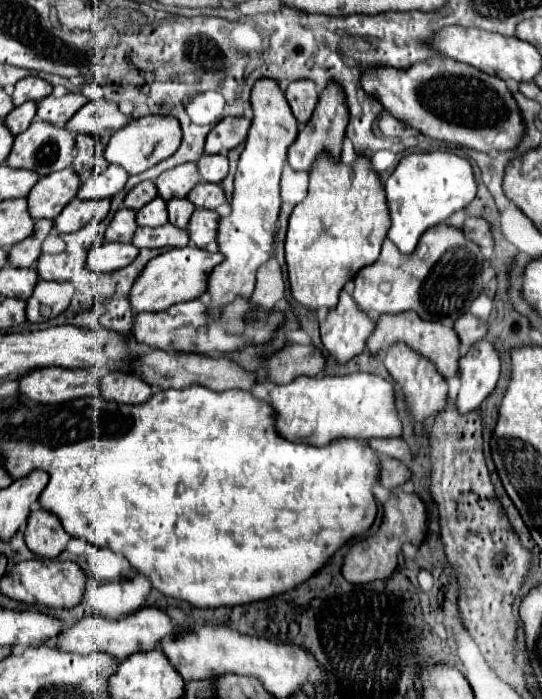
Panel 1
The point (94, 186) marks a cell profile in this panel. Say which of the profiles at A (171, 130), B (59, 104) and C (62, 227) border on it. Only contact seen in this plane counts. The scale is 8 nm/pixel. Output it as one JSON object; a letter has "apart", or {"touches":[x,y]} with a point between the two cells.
{"A":{"touches":[121,167]},"B":"apart","C":{"touches":[94,198]}}

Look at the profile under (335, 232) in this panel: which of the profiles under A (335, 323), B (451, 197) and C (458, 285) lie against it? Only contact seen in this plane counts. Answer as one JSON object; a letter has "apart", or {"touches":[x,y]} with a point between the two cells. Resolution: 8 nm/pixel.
{"A":{"touches":[336,303]},"B":{"touches":[387,208]},"C":{"touches":[371,262]}}

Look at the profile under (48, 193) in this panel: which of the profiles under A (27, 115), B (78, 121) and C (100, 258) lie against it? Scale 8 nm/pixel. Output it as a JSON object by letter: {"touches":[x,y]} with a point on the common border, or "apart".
{"A":"apart","B":"apart","C":"apart"}

